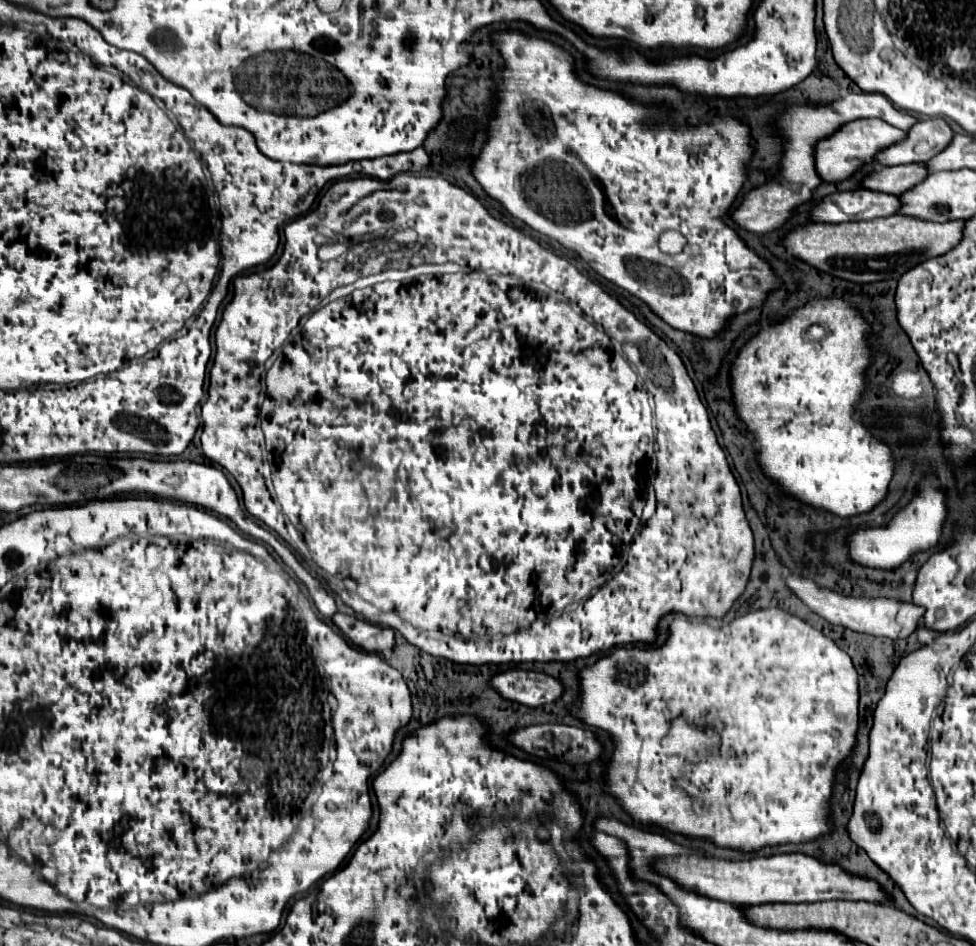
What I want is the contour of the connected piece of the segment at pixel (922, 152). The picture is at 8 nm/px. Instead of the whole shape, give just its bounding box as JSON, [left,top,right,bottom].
[875,119,953,165]

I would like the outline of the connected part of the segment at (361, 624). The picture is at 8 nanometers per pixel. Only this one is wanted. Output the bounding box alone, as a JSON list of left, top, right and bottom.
[333,613,395,651]

